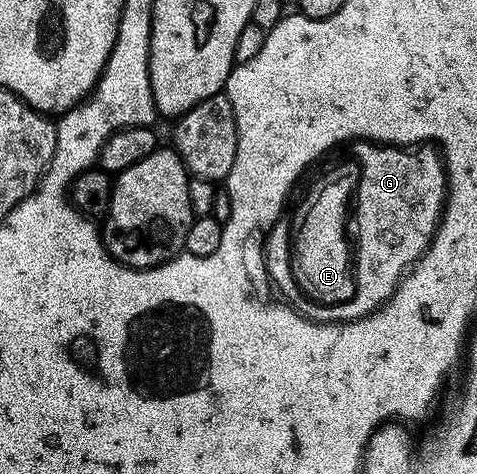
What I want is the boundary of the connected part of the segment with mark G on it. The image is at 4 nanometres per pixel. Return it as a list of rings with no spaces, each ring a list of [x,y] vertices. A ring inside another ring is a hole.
[[[351,140],[344,143],[346,156],[352,156],[356,154],[356,158],[362,160],[362,168],[360,168],[360,174],[358,174],[358,194],[352,198],[356,202],[356,222],[354,228],[358,228],[358,224],[362,224],[362,228],[370,228],[370,224],[366,224],[366,220],[378,220],[378,232],[382,232],[382,220],[390,220],[390,240],[386,240],[386,244],[366,244],[366,240],[362,240],[362,244],[358,244],[358,249],[354,247],[354,252],[359,250],[357,255],[357,271],[355,274],[355,286],[357,293],[353,294],[352,300],[347,305],[335,305],[335,308],[325,310],[321,309],[318,313],[315,313],[320,323],[342,323],[344,321],[359,320],[360,317],[369,316],[386,300],[393,296],[396,286],[399,284],[402,277],[406,274],[409,267],[419,259],[425,252],[427,246],[430,244],[431,238],[434,236],[435,230],[438,228],[438,221],[441,219],[442,207],[445,204],[446,196],[446,172],[445,165],[442,163],[442,157],[439,151],[431,145],[419,145],[416,149],[411,150],[406,146],[395,146],[389,144],[375,144],[372,140]]]

